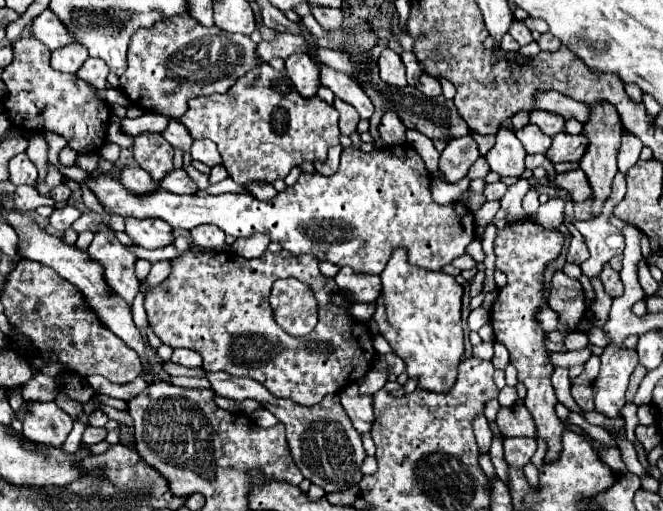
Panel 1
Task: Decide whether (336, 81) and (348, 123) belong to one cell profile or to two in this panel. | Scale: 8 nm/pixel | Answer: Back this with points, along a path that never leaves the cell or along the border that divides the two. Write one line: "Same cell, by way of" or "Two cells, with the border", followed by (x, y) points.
Two cells, with the border (335, 97), (353, 106), (355, 111), (358, 111), (361, 119)

